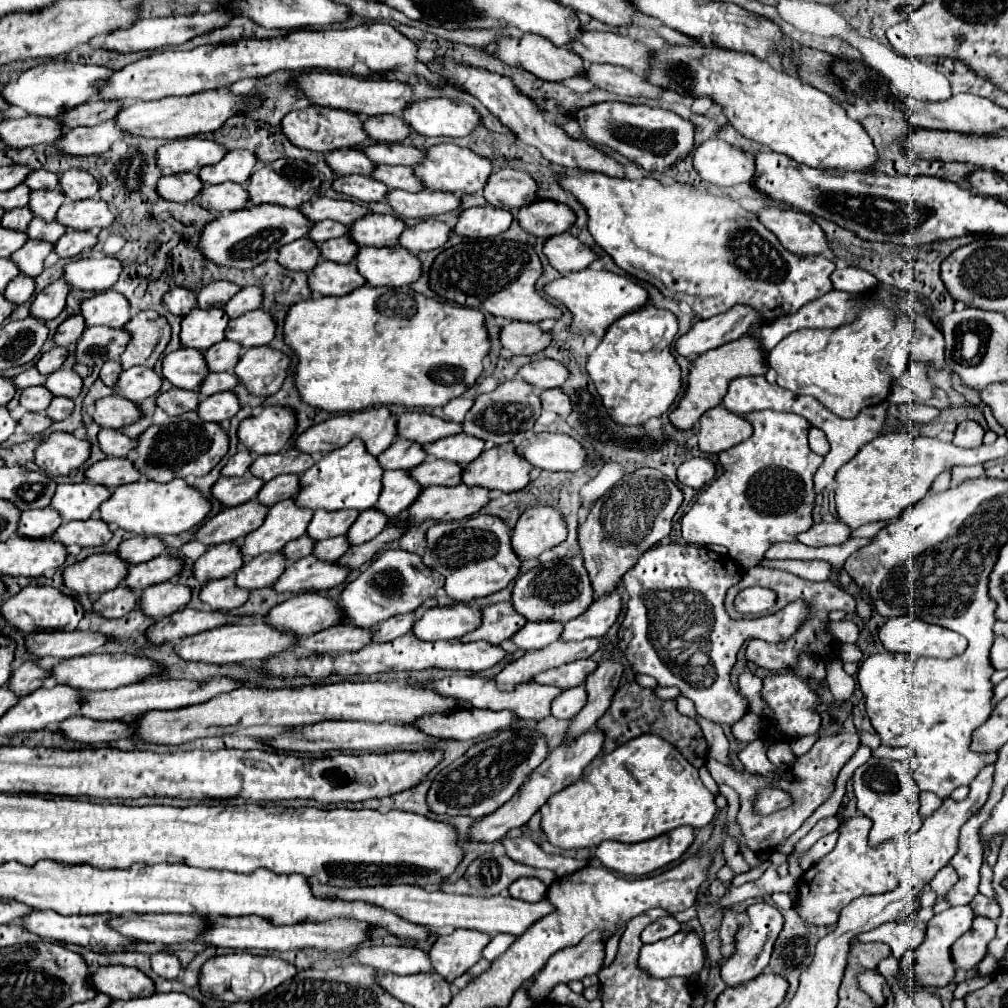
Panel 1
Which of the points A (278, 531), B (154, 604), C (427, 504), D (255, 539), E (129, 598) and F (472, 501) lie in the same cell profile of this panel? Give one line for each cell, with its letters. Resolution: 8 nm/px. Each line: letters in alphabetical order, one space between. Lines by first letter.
A D
B
C F
E

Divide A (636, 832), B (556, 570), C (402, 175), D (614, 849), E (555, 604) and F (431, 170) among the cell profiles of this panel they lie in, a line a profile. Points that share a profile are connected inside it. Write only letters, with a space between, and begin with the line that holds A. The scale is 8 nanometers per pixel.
A
B E
C
D
F

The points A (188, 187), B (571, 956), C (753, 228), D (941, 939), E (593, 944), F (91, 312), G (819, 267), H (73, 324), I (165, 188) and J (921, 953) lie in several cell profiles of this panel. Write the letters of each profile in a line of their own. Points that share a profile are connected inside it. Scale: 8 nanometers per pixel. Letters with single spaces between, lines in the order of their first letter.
A I
B E
C G
D J
F
H

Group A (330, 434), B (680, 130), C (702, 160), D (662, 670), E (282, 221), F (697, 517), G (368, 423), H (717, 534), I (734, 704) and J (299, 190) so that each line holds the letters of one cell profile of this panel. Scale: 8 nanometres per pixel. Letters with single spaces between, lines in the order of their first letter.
A G
B
C
D I
E
F H
J

